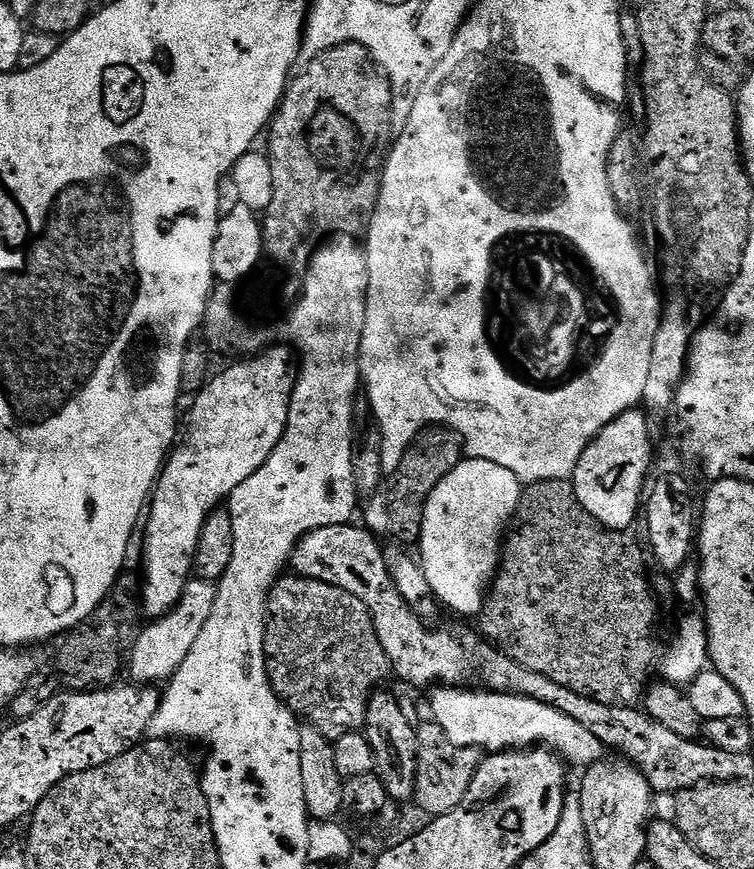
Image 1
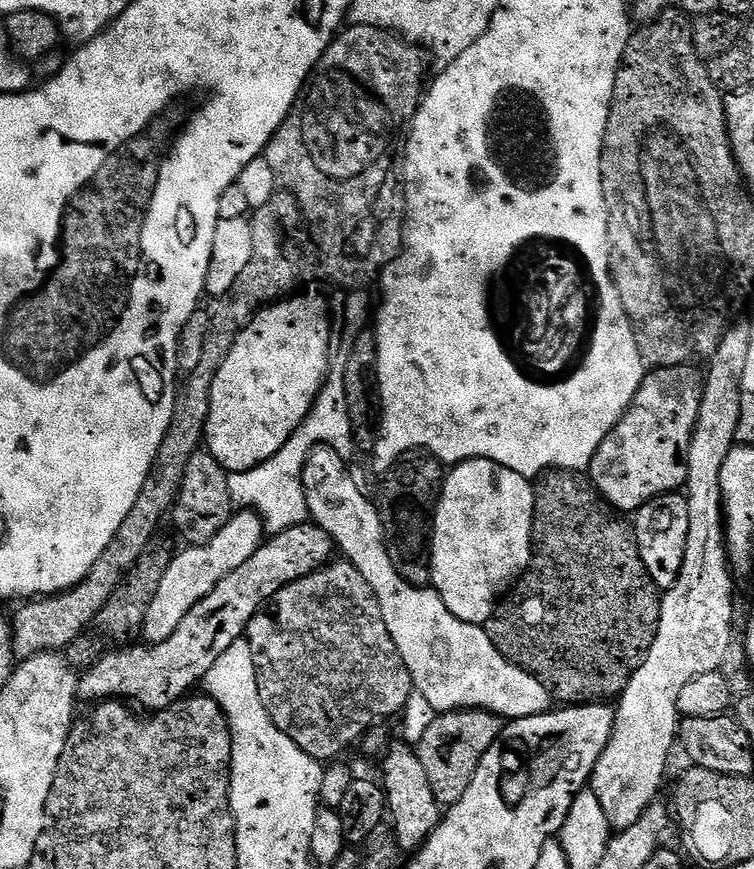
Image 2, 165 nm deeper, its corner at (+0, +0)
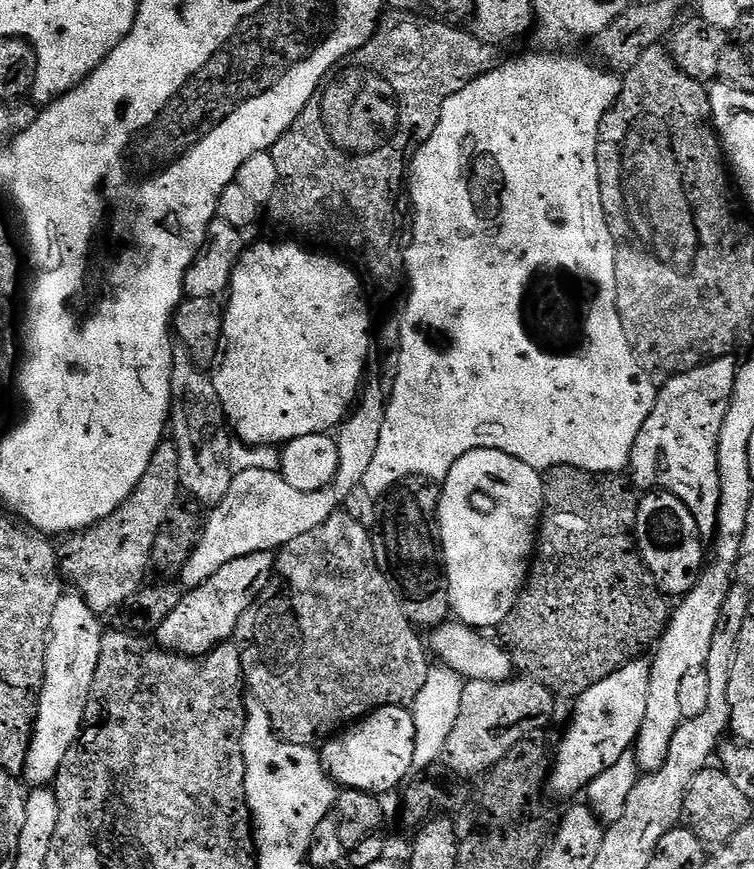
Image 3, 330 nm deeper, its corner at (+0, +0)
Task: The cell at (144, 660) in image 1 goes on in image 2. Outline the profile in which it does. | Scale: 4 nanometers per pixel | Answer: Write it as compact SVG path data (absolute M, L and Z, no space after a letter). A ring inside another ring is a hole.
M240 510L226 522L226 526L222 526L222 530L218 530L218 534L214 534L214 538L210 538L210 542L185 547L185 552L177 551L162 582L158 582L158 594L154 594L150 610L146 610L143 639L150 644L166 642L166 638L178 630L178 622L182 622L182 618L186 618L186 614L190 614L190 610L198 606L198 602L202 602L202 598L206 598L226 574L230 574L230 570L238 570L238 566L256 552L264 535L260 517L251 510Z

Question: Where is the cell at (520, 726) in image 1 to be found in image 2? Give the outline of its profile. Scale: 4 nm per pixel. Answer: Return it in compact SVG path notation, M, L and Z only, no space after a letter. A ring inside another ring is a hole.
M320 444L306 458L306 466L302 474L306 506L311 523L316 524L326 534L330 534L333 545L339 555L366 578L370 590L374 590L374 598L378 598L378 610L382 610L382 622L386 622L386 630L390 630L390 638L394 638L394 646L398 646L398 654L402 654L402 662L406 662L406 670L410 670L410 678L415 691L420 692L433 710L441 712L459 712L461 708L481 708L483 712L492 712L505 721L537 716L549 711L554 701L551 694L526 670L508 659L490 642L487 631L481 625L462 622L462 618L454 618L450 610L446 610L446 602L437 594L435 588L416 588L402 578L396 569L396 560L390 551L390 545L384 535L382 518L370 496L362 494L354 486L348 473L349 461L340 456L328 444Z

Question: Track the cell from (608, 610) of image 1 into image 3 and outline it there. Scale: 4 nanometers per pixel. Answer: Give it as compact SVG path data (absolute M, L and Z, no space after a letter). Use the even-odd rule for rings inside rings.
M558 466L547 469L543 473L544 478L544 506L542 515L538 521L538 535L534 555L530 561L528 579L524 581L524 589L516 599L516 604L510 610L510 614L498 626L499 643L502 645L508 657L512 660L513 669L521 677L536 680L542 686L549 689L552 695L557 698L569 696L575 698L581 696L590 686L602 682L602 678L610 678L610 674L617 672L622 666L626 666L630 661L643 657L644 651L651 649L659 641L670 615L670 604L662 595L659 588L652 583L648 569L644 566L644 561L640 559L639 552L636 551L636 537L634 529L636 527L636 505L638 496L635 491L628 492L629 485L623 484L620 478L612 474L603 472L587 472L574 466Z

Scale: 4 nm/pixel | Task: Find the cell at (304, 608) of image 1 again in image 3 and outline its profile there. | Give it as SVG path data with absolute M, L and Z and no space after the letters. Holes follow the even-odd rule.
M337 514L330 517L322 526L314 526L314 530L306 530L306 534L298 534L289 544L279 549L274 556L274 571L268 577L267 584L260 589L258 598L242 614L242 618L236 627L235 643L240 649L240 665L244 671L243 683L252 691L254 699L260 703L262 711L268 715L272 728L279 739L287 744L298 746L316 746L321 742L337 735L345 726L365 717L378 708L391 708L404 706L411 702L427 680L430 671L429 655L417 629L402 614L400 597L397 589L393 587L387 576L376 565L376 549L372 547L373 533L368 532L352 516Z

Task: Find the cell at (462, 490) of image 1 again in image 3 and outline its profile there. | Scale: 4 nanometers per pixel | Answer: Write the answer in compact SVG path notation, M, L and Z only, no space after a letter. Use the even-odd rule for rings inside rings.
M483 448L454 462L440 488L438 548L442 553L442 572L446 577L450 612L459 623L477 630L495 629L510 614L524 589L524 581L528 579L543 506L543 475L513 456Z

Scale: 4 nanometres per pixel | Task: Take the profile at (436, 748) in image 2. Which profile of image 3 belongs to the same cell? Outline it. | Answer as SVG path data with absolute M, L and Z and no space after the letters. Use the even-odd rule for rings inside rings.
M509 678L507 680L470 680L465 683L462 690L461 704L458 706L457 717L454 718L453 729L442 751L442 764L460 776L476 776L488 771L514 746L529 739L539 728L544 728L552 720L556 712L557 697L552 695L548 688L536 680L527 678Z

